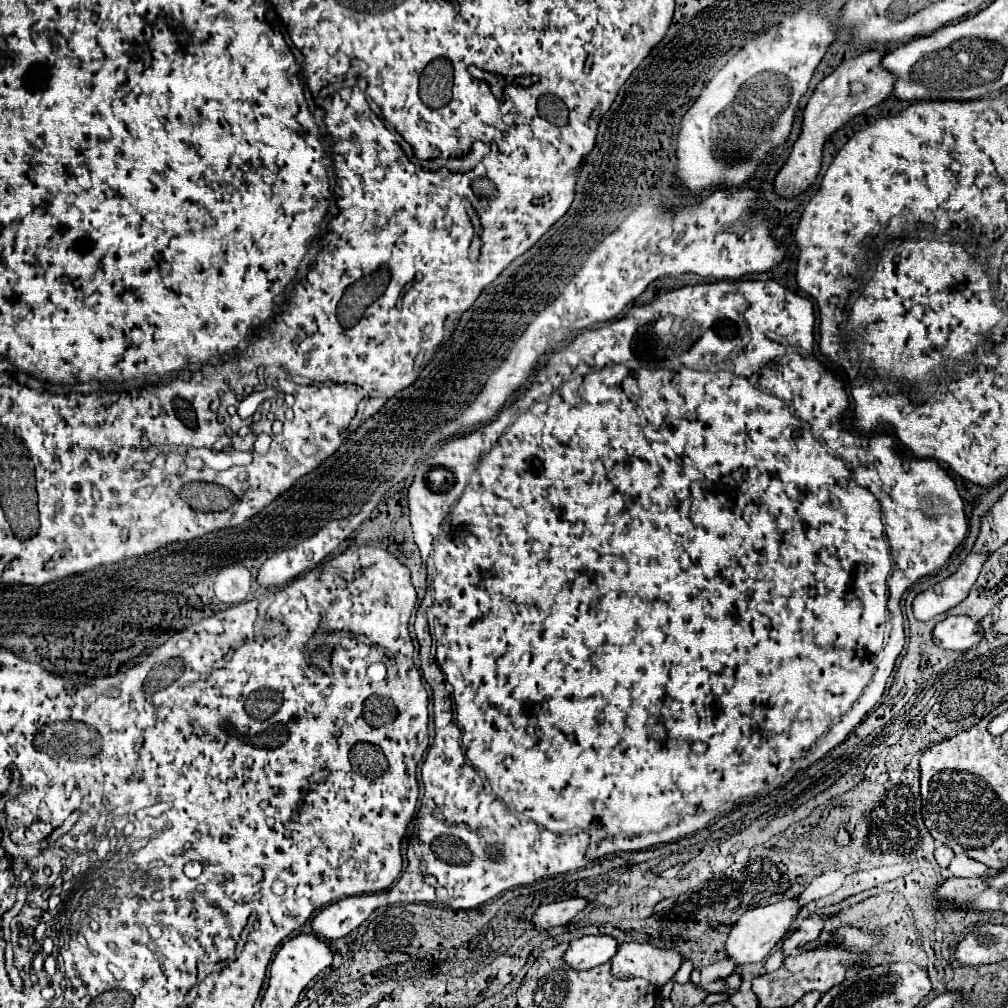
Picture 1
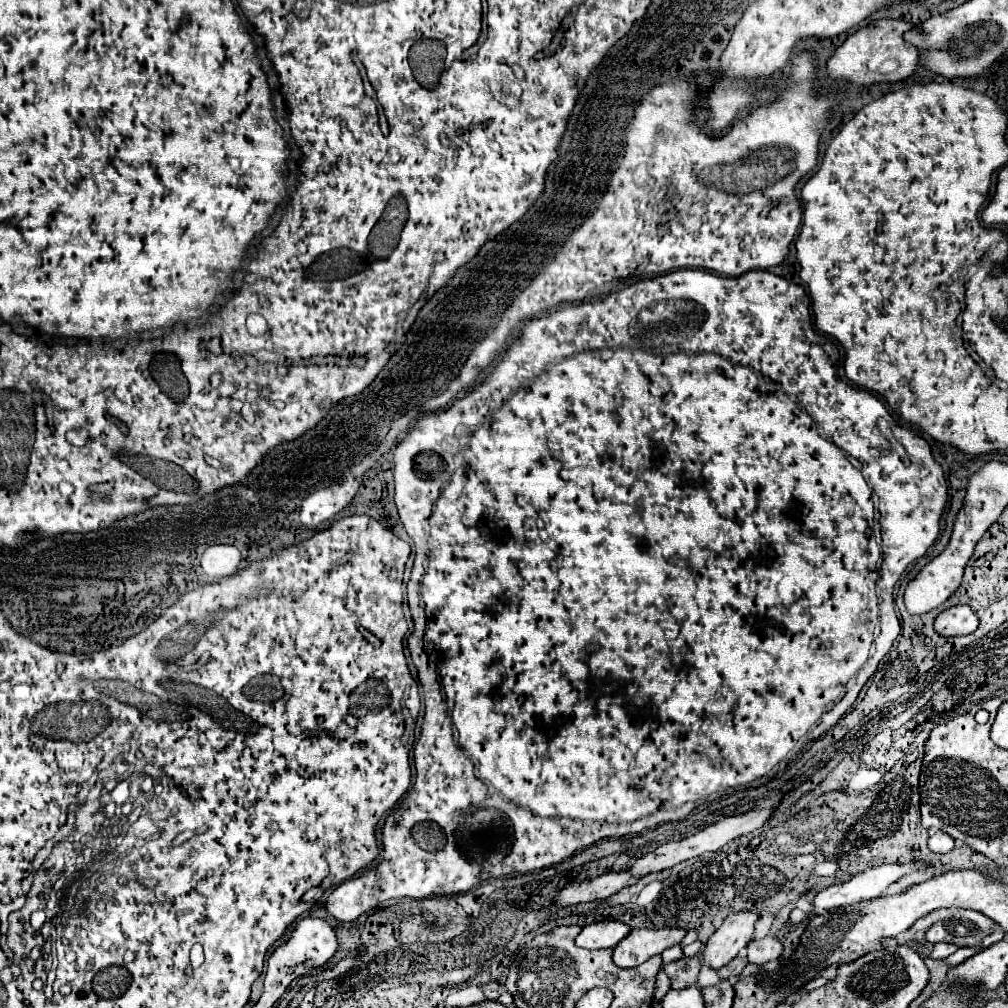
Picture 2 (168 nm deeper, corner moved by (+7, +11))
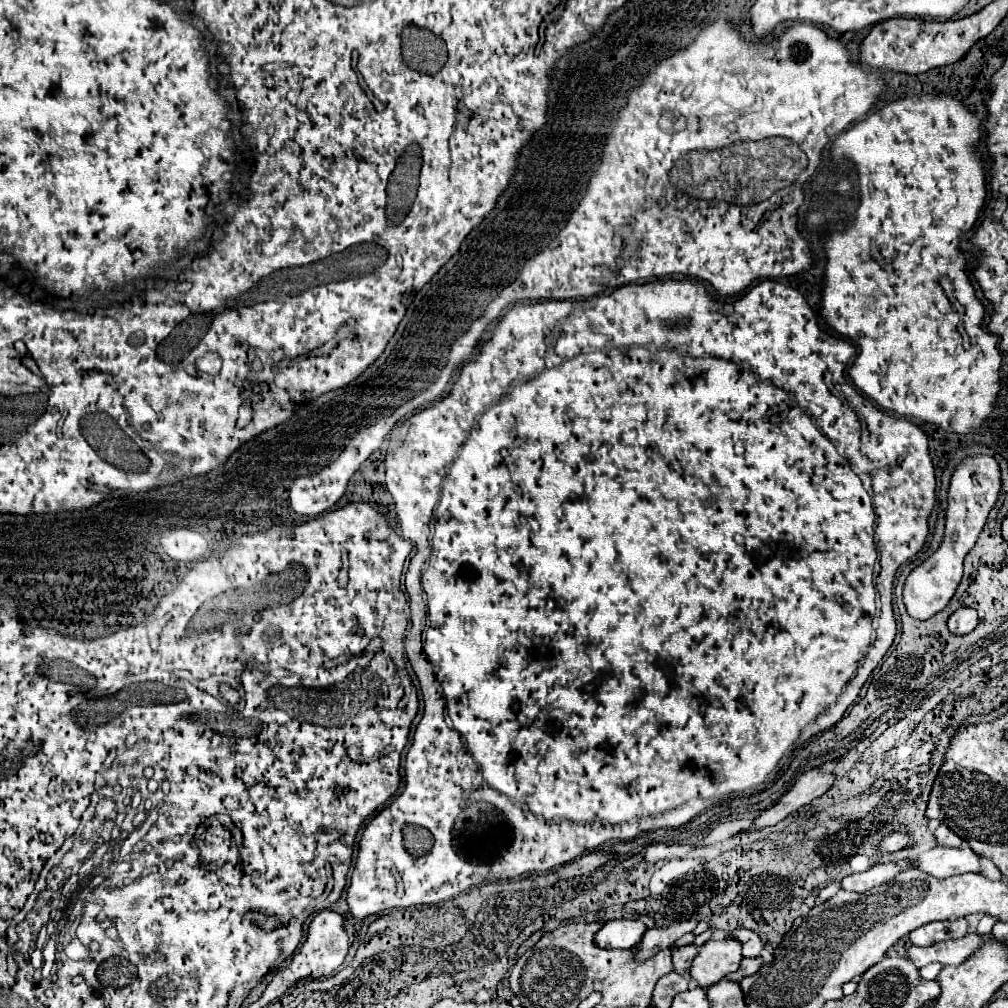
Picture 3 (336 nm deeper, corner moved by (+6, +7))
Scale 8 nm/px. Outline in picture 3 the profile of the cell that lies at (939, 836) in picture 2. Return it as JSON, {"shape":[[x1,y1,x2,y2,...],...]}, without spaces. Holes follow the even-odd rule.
{"shape":[[940,825,940,827,934,831,934,835,936,835,936,841,942,843,942,845,958,847,958,845,962,843,962,839,960,839,960,837,950,829,950,827,946,827,946,825]]}

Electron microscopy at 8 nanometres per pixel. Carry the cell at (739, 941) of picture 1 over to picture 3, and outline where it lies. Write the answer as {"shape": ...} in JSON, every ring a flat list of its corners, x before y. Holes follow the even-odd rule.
{"shape":[[710,939,700,947,700,953,692,961,690,977,698,987,706,989,728,973,736,971,742,961,742,947,734,939]]}

